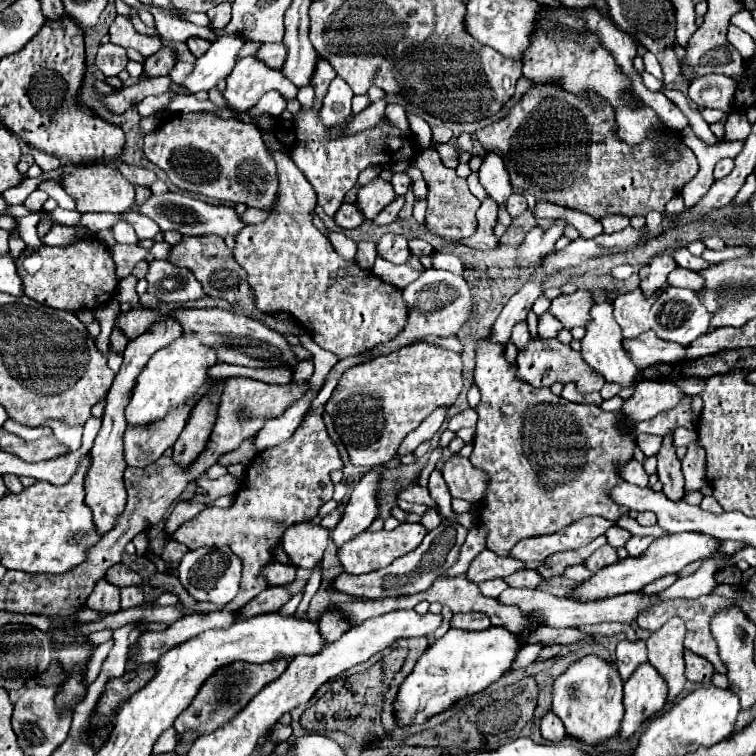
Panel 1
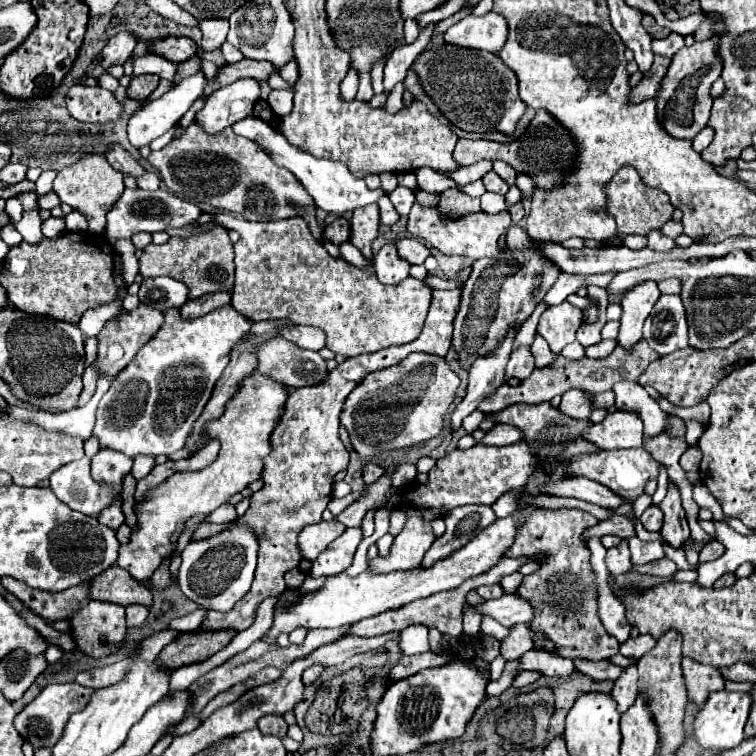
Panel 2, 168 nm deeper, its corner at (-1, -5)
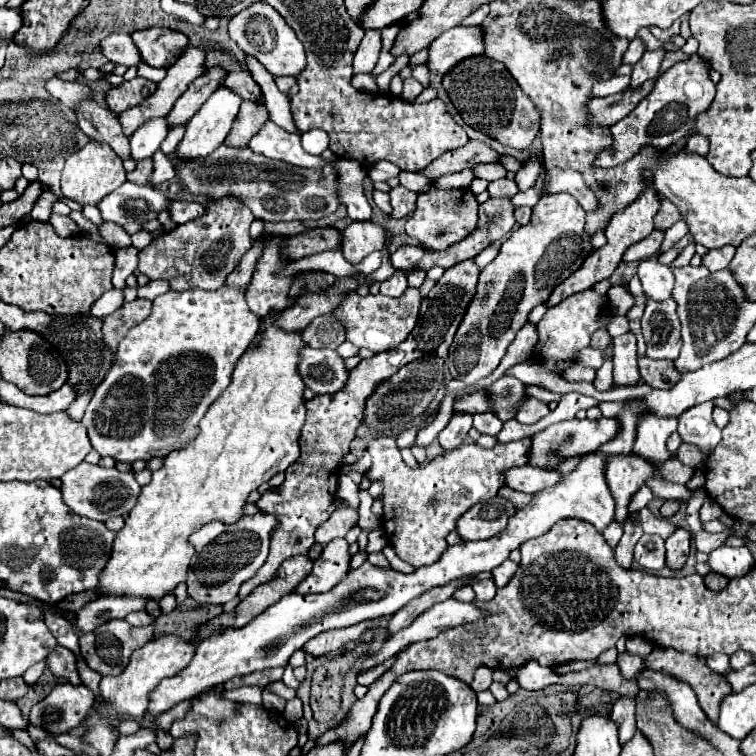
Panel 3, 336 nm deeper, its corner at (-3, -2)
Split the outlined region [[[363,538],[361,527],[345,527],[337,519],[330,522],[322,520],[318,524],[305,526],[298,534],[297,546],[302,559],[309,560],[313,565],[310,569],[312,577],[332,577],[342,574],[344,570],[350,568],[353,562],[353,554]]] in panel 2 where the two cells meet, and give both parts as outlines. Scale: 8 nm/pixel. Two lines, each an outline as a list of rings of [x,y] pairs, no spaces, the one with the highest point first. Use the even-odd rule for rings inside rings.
[[[337,519],[330,522],[322,520],[318,524],[305,526],[298,534],[297,546],[302,559],[313,563],[327,549],[327,546],[346,530],[345,525]]]
[[[346,527],[346,530],[313,561],[310,576],[332,577],[336,574],[342,574],[352,565],[353,554],[355,554],[362,538],[361,527]]]

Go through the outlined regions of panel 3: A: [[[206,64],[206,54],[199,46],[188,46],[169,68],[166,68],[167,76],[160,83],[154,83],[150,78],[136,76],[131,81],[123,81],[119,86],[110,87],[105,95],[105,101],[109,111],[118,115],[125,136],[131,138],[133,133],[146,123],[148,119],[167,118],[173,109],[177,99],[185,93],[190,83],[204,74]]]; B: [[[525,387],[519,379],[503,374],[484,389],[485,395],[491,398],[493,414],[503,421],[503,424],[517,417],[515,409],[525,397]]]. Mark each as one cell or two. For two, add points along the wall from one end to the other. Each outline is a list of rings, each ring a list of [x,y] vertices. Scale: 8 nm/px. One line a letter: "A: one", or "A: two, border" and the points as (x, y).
A: two, border (156, 83), (156, 89), (146, 98), (135, 106), (123, 110), (118, 115)
B: one

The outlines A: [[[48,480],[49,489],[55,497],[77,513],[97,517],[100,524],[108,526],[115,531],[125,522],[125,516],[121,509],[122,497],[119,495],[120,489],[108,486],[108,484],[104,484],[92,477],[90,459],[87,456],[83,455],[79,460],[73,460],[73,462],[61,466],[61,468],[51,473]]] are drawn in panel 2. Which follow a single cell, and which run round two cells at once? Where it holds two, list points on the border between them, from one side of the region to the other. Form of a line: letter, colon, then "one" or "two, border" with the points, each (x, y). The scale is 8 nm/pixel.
A: two, border (118, 493), (115, 499), (95, 516)

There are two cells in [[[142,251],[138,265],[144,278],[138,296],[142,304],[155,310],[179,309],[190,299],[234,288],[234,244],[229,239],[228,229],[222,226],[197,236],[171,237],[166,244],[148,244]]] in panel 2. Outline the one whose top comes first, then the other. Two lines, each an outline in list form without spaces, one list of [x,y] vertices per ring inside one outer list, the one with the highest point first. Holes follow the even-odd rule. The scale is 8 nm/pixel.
[[[215,227],[210,231],[206,231],[199,235],[191,235],[187,238],[171,237],[166,244],[148,244],[142,250],[142,256],[139,259],[138,265],[140,273],[144,278],[154,278],[157,276],[170,276],[175,280],[180,280],[183,284],[189,287],[189,298],[200,298],[205,294],[210,294],[217,291],[232,291],[235,281],[235,266],[234,266],[234,244],[231,243],[228,235],[228,229],[224,227]]]
[[[170,276],[143,278],[140,289],[138,289],[138,296],[142,304],[161,312],[179,309],[190,300],[189,287]]]

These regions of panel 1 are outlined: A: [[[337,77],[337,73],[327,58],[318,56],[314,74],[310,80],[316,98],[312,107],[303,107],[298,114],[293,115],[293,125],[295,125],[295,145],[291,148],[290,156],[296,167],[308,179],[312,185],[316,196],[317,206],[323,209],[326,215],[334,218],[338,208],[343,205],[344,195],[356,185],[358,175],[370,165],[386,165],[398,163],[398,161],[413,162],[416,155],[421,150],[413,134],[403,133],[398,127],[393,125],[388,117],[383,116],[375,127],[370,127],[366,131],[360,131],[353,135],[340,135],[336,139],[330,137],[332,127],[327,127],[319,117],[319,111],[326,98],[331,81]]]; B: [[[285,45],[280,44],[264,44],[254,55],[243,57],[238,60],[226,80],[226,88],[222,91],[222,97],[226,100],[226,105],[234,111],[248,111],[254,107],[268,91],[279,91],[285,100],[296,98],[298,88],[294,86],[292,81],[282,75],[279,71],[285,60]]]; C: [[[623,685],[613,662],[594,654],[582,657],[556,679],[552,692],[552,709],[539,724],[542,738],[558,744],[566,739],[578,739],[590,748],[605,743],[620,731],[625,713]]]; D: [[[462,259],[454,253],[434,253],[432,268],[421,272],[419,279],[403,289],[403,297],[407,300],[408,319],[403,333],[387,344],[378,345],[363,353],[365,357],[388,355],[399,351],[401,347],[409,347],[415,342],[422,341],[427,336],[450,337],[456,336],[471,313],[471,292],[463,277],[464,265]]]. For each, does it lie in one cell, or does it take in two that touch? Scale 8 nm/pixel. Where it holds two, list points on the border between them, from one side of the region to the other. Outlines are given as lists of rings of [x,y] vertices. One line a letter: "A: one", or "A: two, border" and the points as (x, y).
A: one
B: two, border (252, 56), (263, 64), (278, 70)
C: two, border (550, 710), (561, 721), (568, 738)
D: two, border (432, 268), (449, 270), (459, 275)

